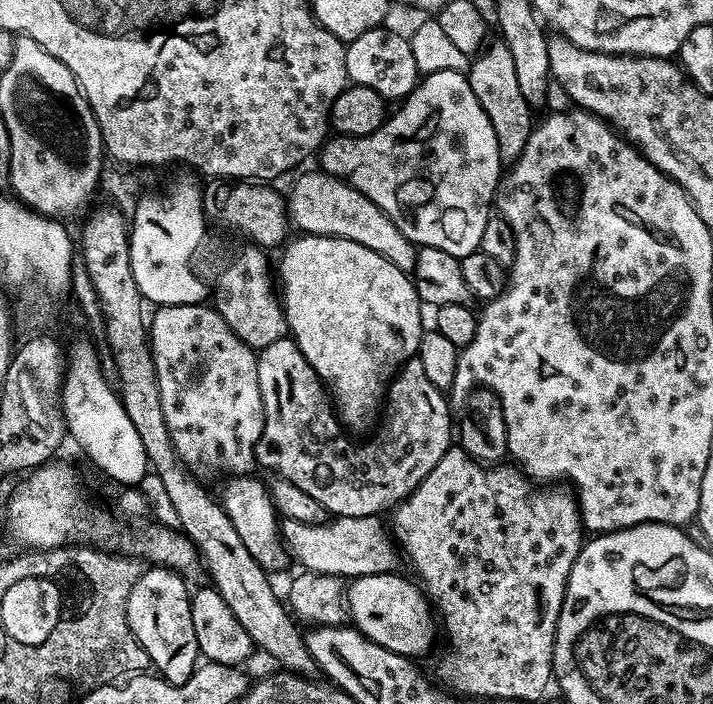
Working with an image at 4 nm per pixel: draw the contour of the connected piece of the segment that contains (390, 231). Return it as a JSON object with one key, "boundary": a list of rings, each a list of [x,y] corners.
{"boundary":[[[301,171],[292,189],[286,192],[291,227],[300,234],[346,238],[350,242],[358,242],[358,246],[366,246],[366,250],[382,254],[386,262],[394,262],[398,270],[410,274],[414,270],[417,245],[405,238],[390,217],[378,206],[374,206],[374,202],[370,202],[370,198],[366,198],[366,194],[362,194],[355,186],[326,171],[315,171]]]}

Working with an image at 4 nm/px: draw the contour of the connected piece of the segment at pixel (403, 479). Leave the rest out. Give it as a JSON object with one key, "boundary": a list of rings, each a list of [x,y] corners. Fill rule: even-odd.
{"boundary":[[[285,338],[270,342],[270,346],[259,349],[258,390],[262,390],[264,407],[264,429],[260,440],[254,446],[254,460],[257,465],[269,468],[281,480],[294,482],[298,490],[306,490],[310,498],[322,502],[324,509],[333,517],[380,516],[408,499],[416,487],[438,466],[442,454],[446,454],[454,440],[454,420],[448,413],[449,401],[441,389],[426,378],[426,370],[419,358],[407,360],[388,386],[388,394],[382,409],[382,419],[375,429],[369,444],[351,444],[347,435],[340,436],[342,425],[336,418],[334,405],[320,376],[306,362],[296,341]]]}

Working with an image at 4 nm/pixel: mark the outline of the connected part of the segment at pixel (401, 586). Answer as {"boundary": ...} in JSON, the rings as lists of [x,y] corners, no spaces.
{"boundary":[[[383,572],[355,577],[346,588],[346,616],[351,627],[370,638],[370,642],[378,642],[378,646],[399,656],[417,658],[431,650],[436,636],[438,640],[438,624],[423,587],[400,575]]]}

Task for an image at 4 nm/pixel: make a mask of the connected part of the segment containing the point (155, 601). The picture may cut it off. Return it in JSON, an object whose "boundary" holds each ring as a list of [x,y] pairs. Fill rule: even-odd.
{"boundary":[[[153,565],[146,568],[146,572],[133,581],[127,602],[127,622],[139,645],[146,650],[149,663],[164,680],[172,685],[184,685],[198,667],[200,647],[195,637],[194,622],[191,621],[190,600],[191,591],[187,588],[185,577],[165,568],[164,565]]]}

